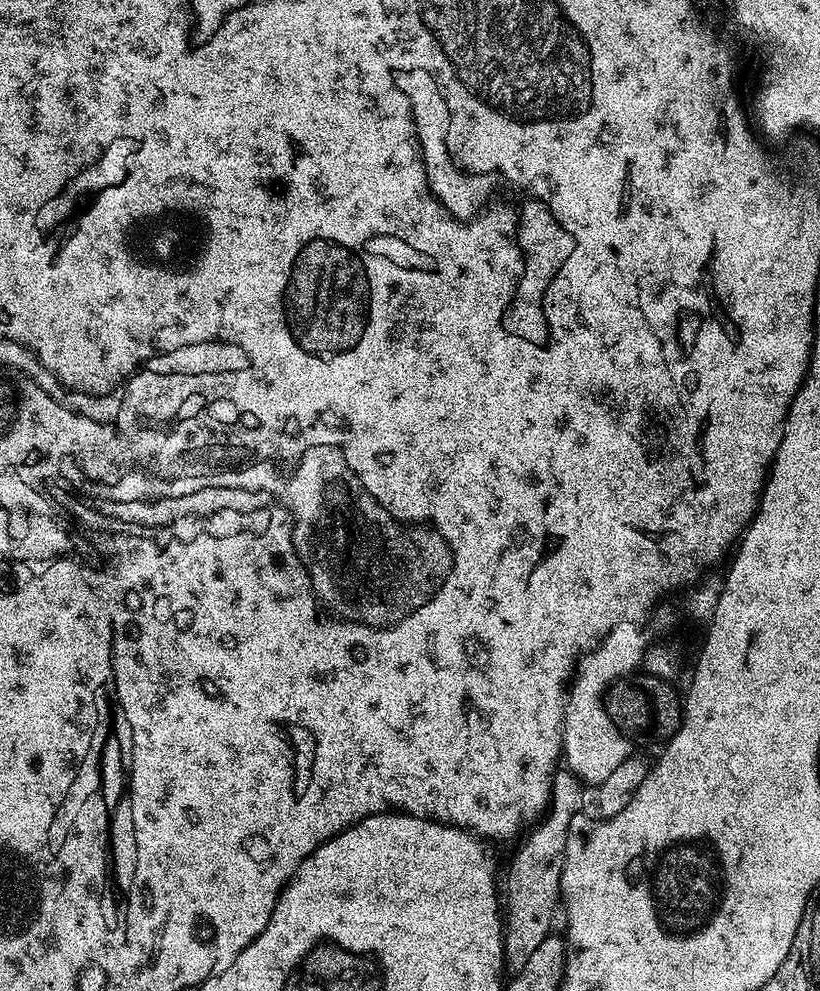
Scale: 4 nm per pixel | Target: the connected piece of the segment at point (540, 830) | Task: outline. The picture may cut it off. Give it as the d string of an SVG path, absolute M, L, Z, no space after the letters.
M569 770L557 771L552 778L552 796L548 800L548 807L543 817L531 825L527 833L528 840L519 841L520 849L508 868L508 904L506 900L506 923L504 924L504 966L509 973L515 974L526 966L534 954L534 949L546 939L553 935L552 911L561 907L560 883L562 882L562 866L566 858L566 834L570 834L570 818L581 815L584 804L585 785L579 777Z

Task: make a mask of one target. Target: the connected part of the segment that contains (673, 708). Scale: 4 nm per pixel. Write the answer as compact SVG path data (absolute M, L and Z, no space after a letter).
M647 674L619 677L612 681L604 693L604 709L621 732L633 741L667 742L680 729L680 719L684 717L681 693L676 693L672 686L667 680Z

